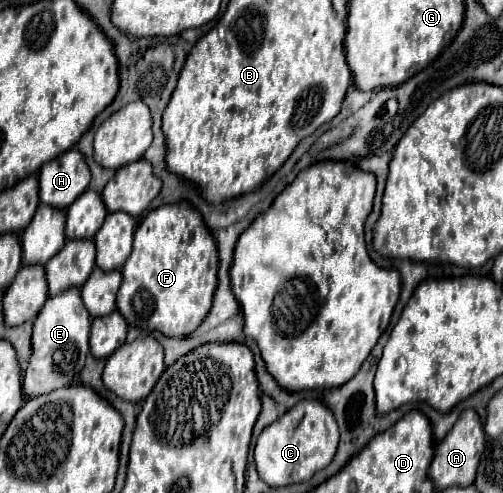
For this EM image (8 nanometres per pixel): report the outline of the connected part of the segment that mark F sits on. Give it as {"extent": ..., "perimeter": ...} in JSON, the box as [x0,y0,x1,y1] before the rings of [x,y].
{"extent":[117,202,217,338],"perimeter":[[[187,202],[163,204],[151,210],[139,224],[133,240],[133,252],[123,266],[123,286],[119,288],[117,310],[123,318],[141,330],[159,330],[165,336],[183,338],[197,330],[213,306],[213,294],[217,290],[217,248],[211,230],[205,226],[201,214]]]}

